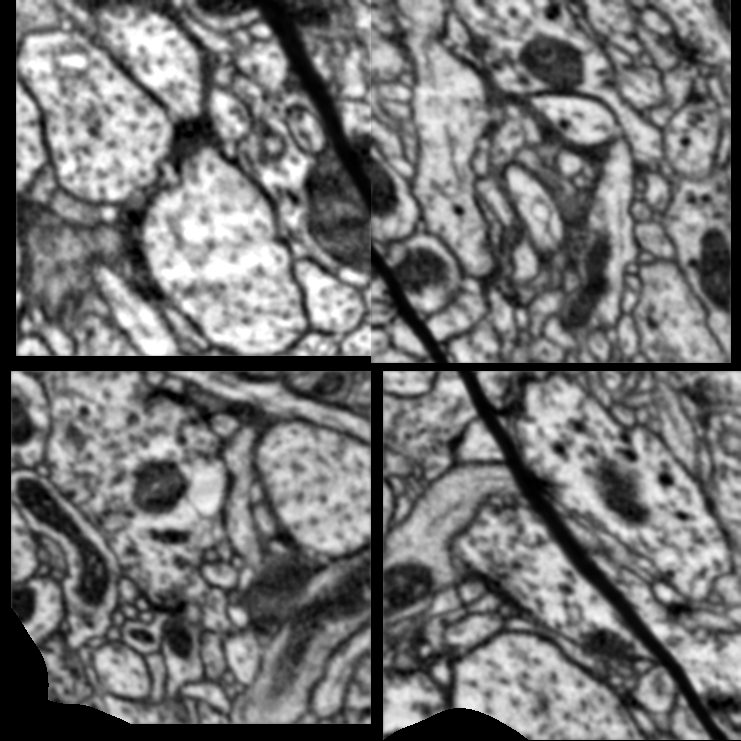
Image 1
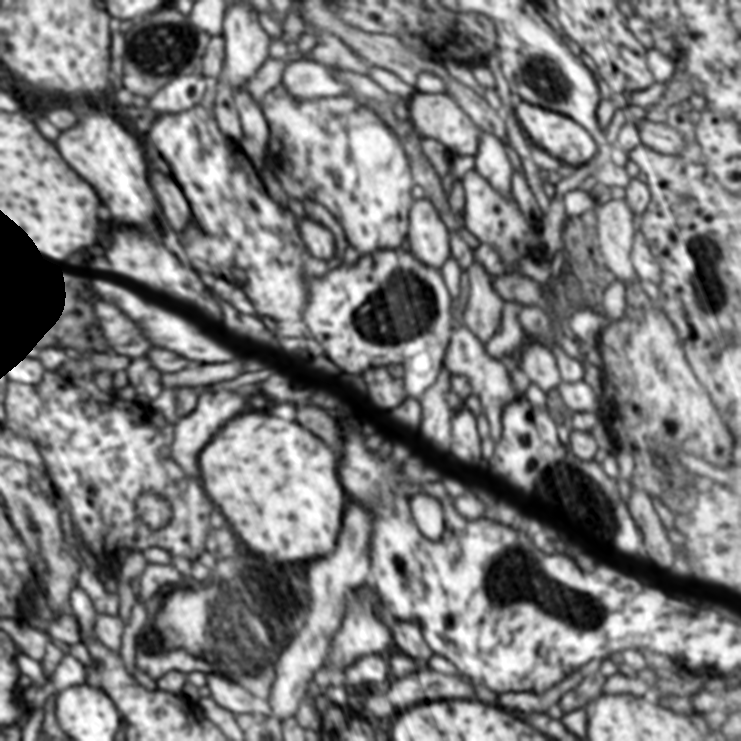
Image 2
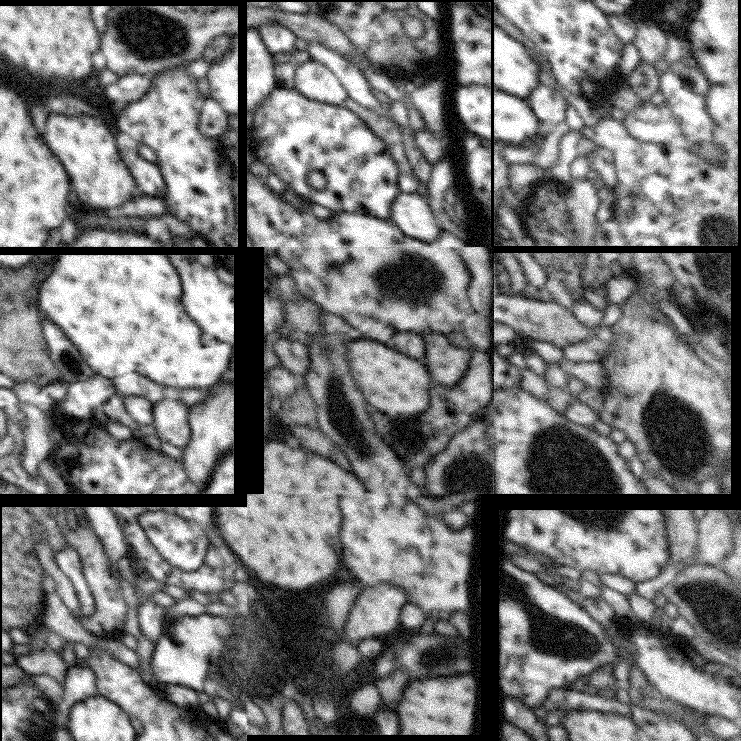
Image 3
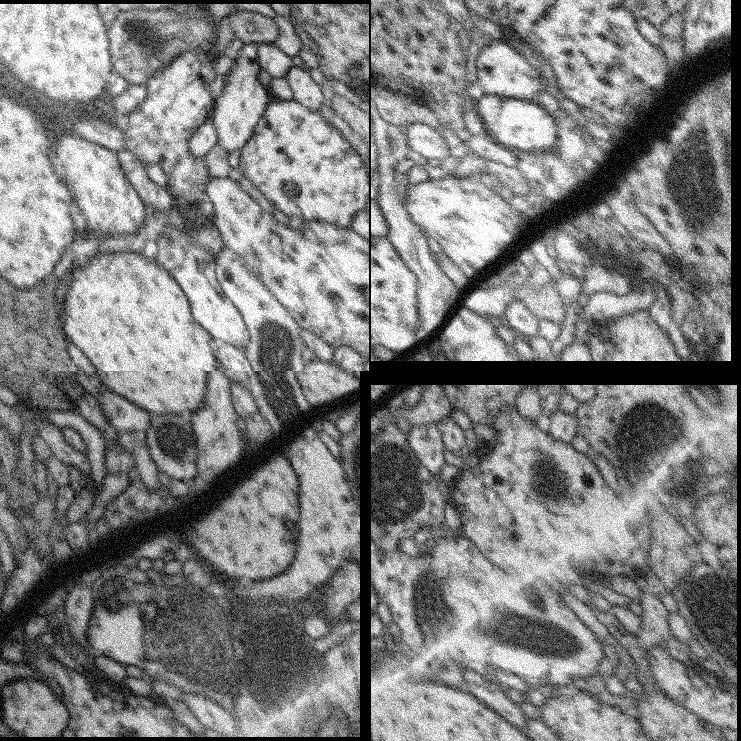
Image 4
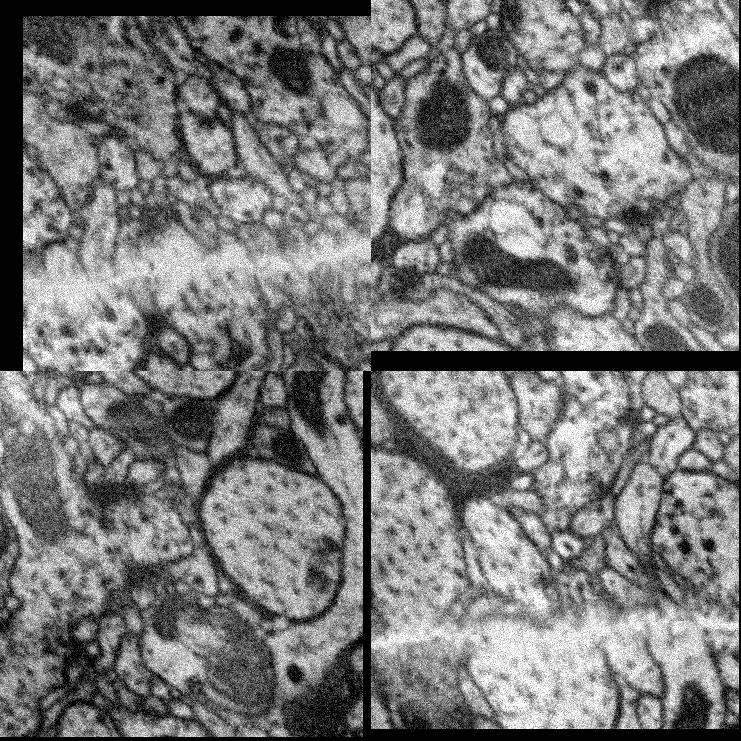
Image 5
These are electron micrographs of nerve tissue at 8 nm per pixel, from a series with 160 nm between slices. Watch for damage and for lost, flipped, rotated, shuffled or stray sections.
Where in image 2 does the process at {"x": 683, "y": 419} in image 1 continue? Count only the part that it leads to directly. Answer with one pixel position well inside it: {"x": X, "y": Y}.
{"x": 641, "y": 507}

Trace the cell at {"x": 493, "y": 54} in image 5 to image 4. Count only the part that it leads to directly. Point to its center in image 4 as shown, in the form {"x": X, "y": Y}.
{"x": 427, "y": 444}

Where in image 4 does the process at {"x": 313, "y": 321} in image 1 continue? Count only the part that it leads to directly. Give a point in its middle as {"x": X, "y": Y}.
{"x": 196, "y": 270}

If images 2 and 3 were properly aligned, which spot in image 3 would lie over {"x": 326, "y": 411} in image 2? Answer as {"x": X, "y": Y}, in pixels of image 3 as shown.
{"x": 348, "y": 450}

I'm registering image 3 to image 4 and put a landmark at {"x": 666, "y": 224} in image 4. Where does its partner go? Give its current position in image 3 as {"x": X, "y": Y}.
{"x": 690, "y": 260}

